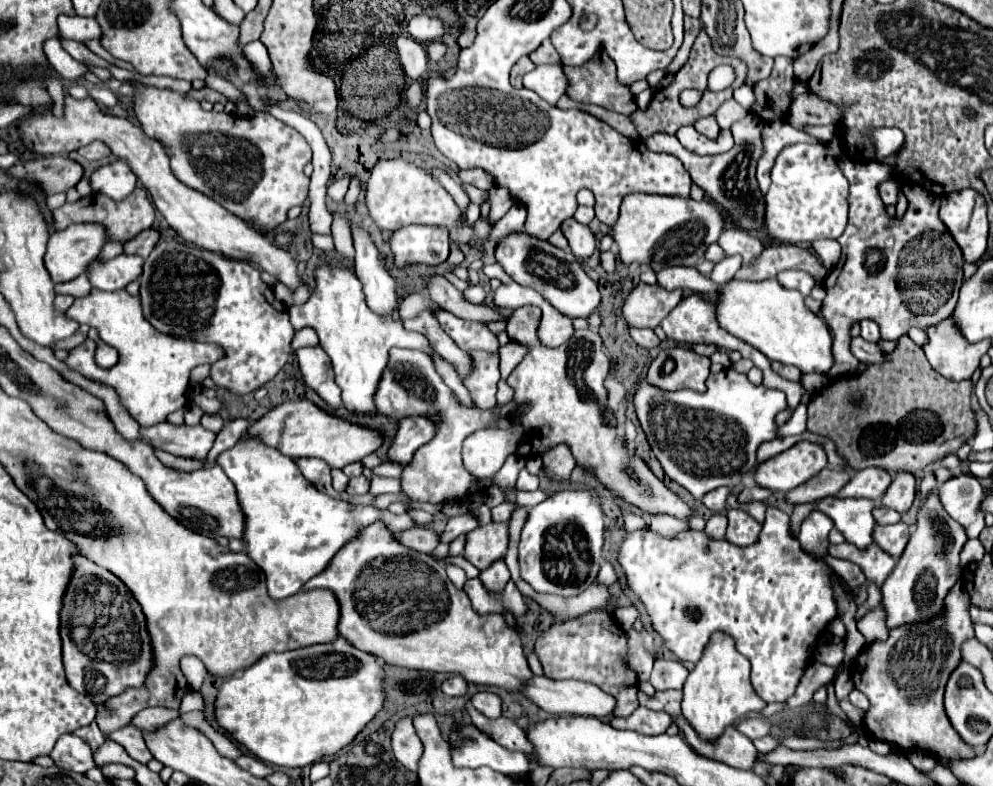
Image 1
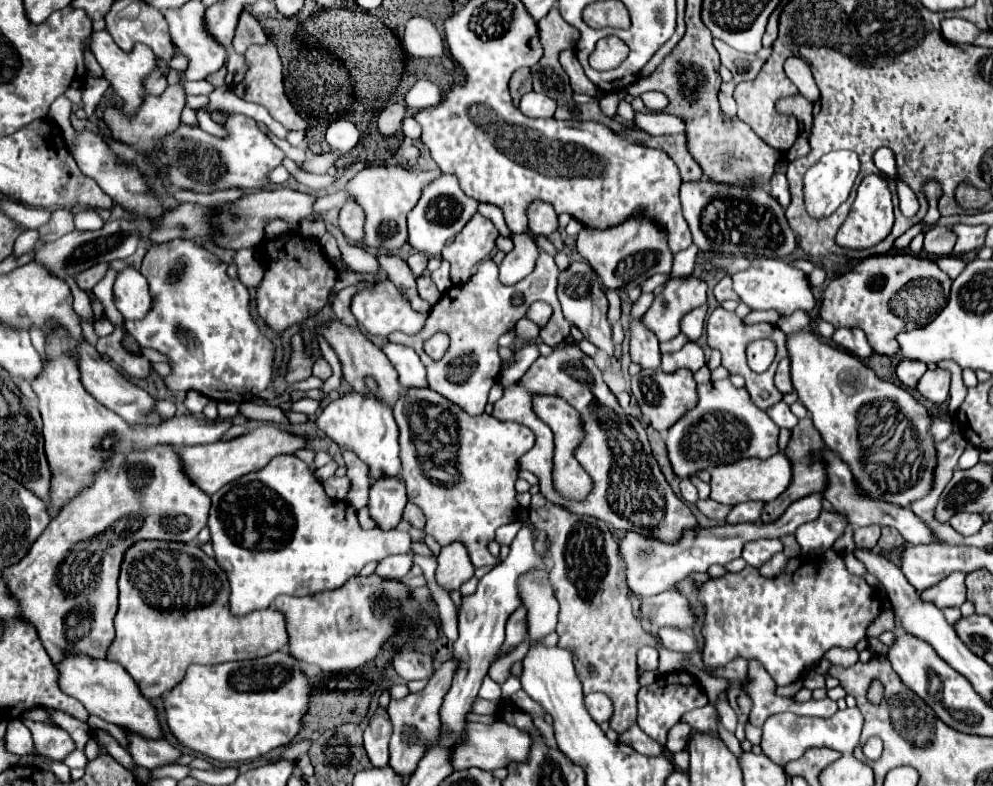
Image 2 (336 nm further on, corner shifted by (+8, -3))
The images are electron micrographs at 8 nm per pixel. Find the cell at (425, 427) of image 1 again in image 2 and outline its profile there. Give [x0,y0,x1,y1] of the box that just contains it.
[368,481,406,531]

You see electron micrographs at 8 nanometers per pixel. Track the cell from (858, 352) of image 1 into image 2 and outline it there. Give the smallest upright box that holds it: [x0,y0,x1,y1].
[896,361,926,387]

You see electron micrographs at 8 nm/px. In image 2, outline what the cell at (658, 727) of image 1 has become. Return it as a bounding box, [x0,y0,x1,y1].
[638,671,708,745]

